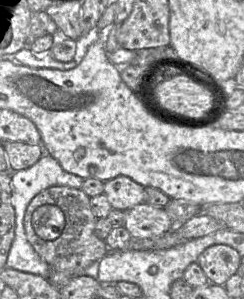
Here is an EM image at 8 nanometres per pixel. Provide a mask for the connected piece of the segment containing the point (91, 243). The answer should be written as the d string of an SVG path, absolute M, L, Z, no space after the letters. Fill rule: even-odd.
M53 186L38 193L29 203L24 229L28 242L53 271L68 273L70 279L109 253L104 240L95 234L97 218L91 210L90 197L69 186Z

